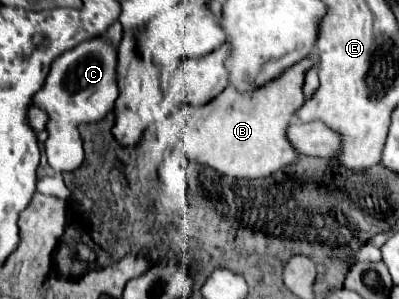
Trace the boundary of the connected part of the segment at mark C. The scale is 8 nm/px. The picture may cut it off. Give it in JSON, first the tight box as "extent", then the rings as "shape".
{"extent":[33,37,119,175],"shape":[[[103,37],[83,41],[53,61],[43,89],[33,97],[33,105],[43,109],[49,117],[45,153],[57,175],[63,171],[73,171],[83,163],[83,143],[77,125],[99,121],[113,109],[113,103],[119,95],[115,83],[115,65],[117,51]]]}

